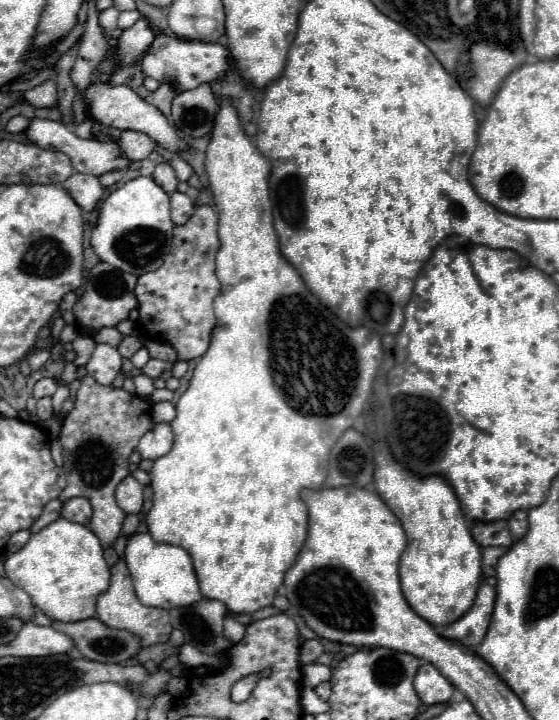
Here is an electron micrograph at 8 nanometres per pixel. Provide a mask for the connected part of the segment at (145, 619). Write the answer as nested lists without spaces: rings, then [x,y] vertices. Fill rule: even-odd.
[[[119,560],[111,568],[111,586],[107,592],[99,594],[99,598],[97,598],[97,618],[103,624],[109,624],[109,628],[121,628],[121,630],[133,632],[133,636],[141,636],[141,648],[165,644],[173,630],[171,622],[169,622],[169,612],[165,608],[149,608],[137,600],[137,596],[133,592],[133,582],[131,582],[129,570],[123,560]]]

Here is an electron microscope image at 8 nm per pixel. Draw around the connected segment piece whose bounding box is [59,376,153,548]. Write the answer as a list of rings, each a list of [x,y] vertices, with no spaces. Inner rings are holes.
[[[85,376],[77,390],[75,408],[63,420],[59,442],[63,446],[67,488],[61,492],[59,500],[65,502],[83,496],[91,502],[93,516],[89,528],[101,540],[103,548],[113,546],[125,522],[125,512],[121,512],[115,502],[115,488],[125,476],[129,476],[129,454],[137,448],[139,438],[153,428],[149,410],[151,406],[143,398],[127,394],[121,388],[113,390],[111,386],[101,386],[91,376]]]

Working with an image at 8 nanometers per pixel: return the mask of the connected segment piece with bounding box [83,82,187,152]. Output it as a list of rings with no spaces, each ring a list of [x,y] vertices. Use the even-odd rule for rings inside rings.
[[[91,82],[91,86],[83,92],[85,96],[85,104],[87,104],[87,112],[93,120],[101,122],[107,128],[119,128],[119,130],[137,130],[137,132],[145,132],[151,140],[155,140],[157,144],[161,144],[163,148],[177,152],[177,150],[185,150],[185,142],[175,134],[175,128],[167,122],[167,118],[151,104],[147,104],[145,100],[141,100],[131,88],[127,86],[113,86],[107,82]]]

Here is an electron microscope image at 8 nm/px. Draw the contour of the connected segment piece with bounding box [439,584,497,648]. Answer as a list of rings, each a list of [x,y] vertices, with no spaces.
[[[483,584],[477,590],[477,598],[475,598],[475,604],[471,606],[471,610],[467,614],[463,614],[455,624],[441,626],[439,634],[443,638],[461,642],[467,648],[479,646],[481,640],[485,638],[485,632],[487,632],[491,622],[495,596],[497,596],[495,588],[489,584]]]

